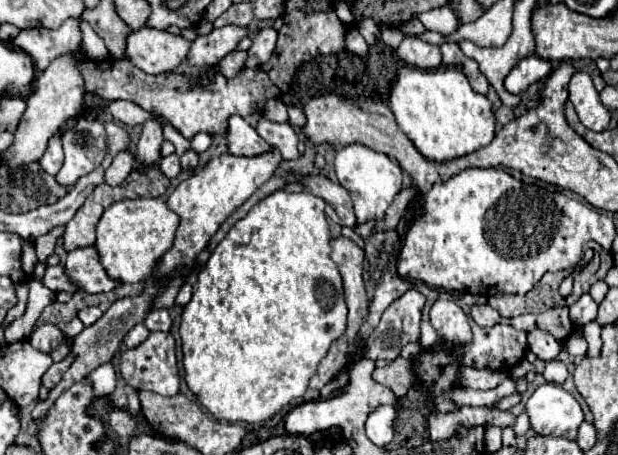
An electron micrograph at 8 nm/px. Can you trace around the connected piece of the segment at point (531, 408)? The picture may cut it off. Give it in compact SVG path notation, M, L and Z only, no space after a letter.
M555 383L539 385L525 405L531 429L547 437L575 439L577 429L583 423L583 411L579 403L563 387Z

